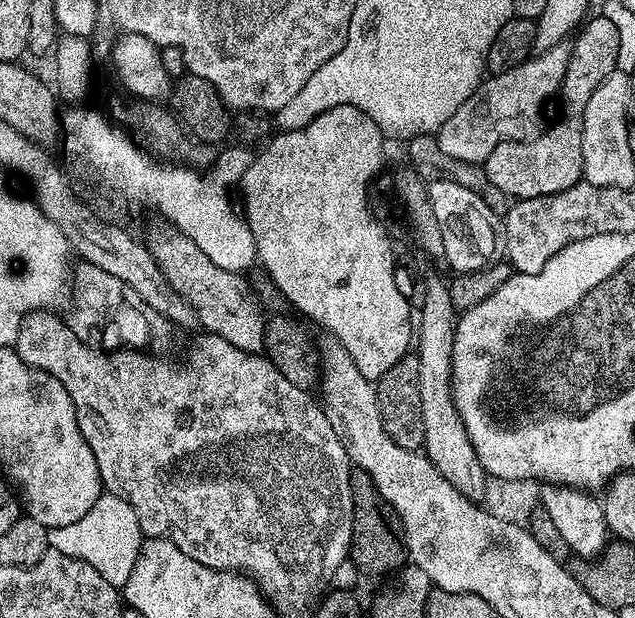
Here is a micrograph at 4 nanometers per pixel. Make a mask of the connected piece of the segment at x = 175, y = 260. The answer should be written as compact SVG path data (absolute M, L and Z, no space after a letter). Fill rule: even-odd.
M164 225L153 231L147 238L149 251L155 257L159 269L163 269L163 277L177 293L193 307L197 314L197 322L206 332L223 337L244 351L264 352L266 312L261 312L261 303L253 296L244 274L219 269L215 261L211 261L191 241L189 235L178 231L172 225ZM205 326L205 327L204 327Z

